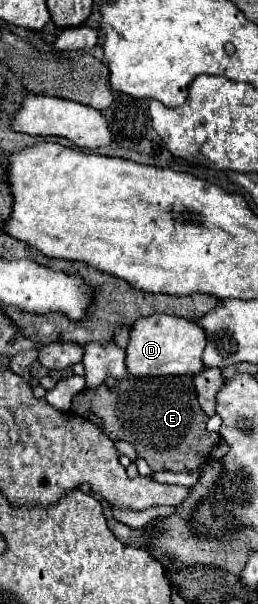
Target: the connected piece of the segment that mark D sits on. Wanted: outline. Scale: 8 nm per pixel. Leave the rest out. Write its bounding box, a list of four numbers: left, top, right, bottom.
[125,314,207,376]

